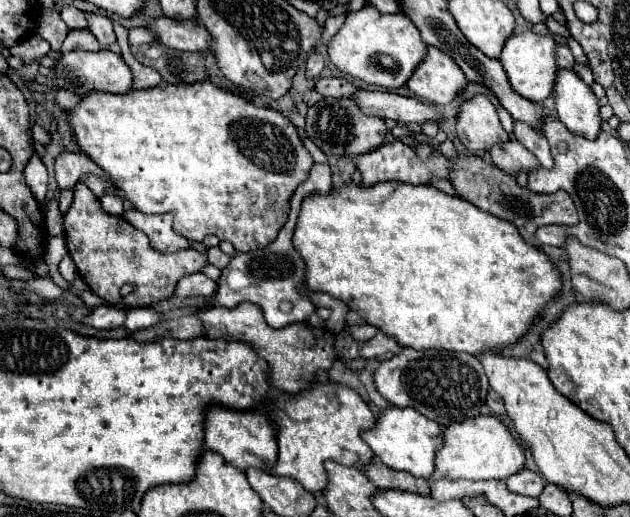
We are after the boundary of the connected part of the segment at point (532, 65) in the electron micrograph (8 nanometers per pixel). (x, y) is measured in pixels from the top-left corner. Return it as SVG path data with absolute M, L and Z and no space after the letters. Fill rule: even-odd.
M526 30L522 34L512 34L504 44L500 62L512 82L512 88L524 98L542 102L554 92L558 64L556 64L556 40L552 34L536 34L532 30Z

